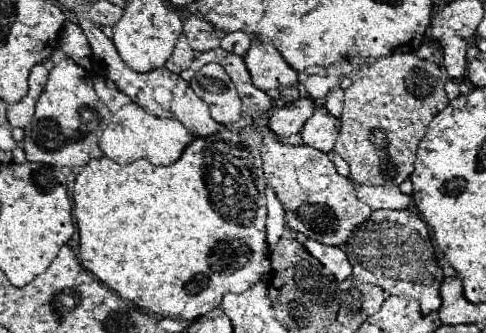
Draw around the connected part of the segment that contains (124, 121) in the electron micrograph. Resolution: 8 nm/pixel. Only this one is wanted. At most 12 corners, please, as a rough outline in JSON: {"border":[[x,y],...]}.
{"border":[[131,101],[101,135],[117,163],[173,161],[189,131]]}

